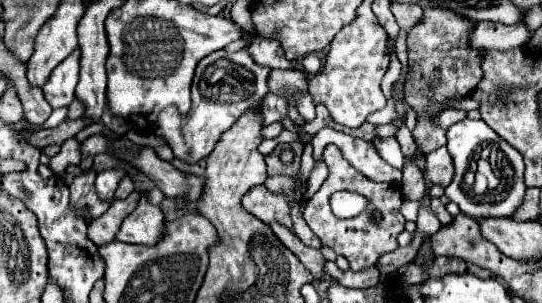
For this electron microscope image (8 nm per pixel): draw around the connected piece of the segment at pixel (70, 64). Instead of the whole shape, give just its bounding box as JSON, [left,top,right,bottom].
[43,49,81,109]

